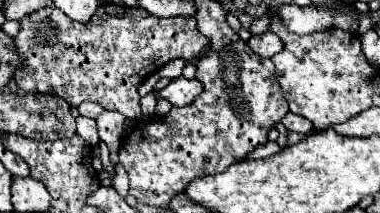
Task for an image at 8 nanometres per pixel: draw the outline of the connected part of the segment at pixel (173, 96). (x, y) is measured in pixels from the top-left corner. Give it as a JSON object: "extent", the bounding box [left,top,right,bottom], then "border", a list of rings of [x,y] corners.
{"extent":[154,77,202,107],"border":[[[176,77],[168,87],[154,91],[156,97],[170,101],[174,107],[190,105],[200,93],[202,93],[200,81],[198,79],[186,79],[186,77]]]}

